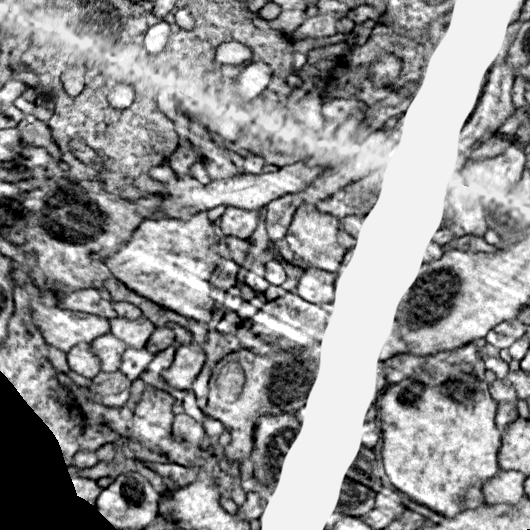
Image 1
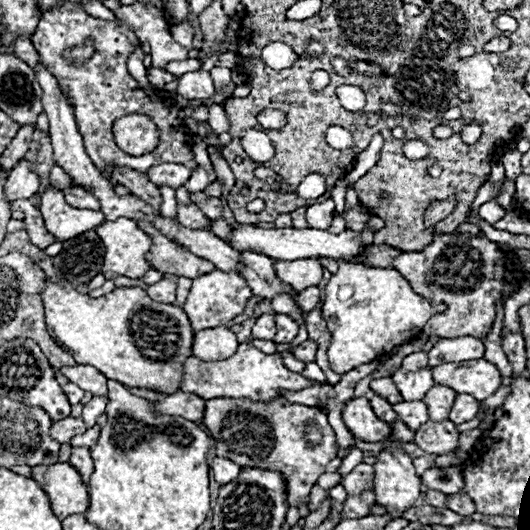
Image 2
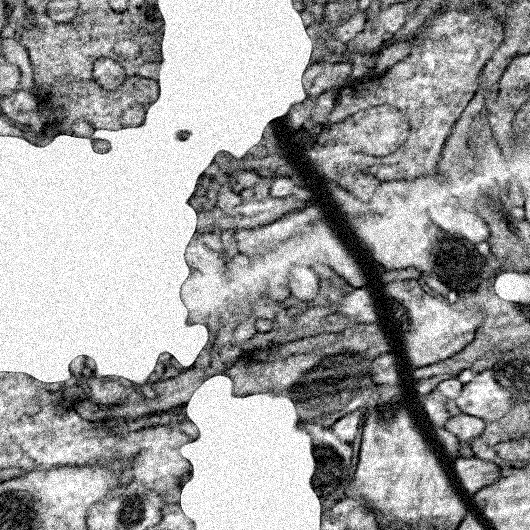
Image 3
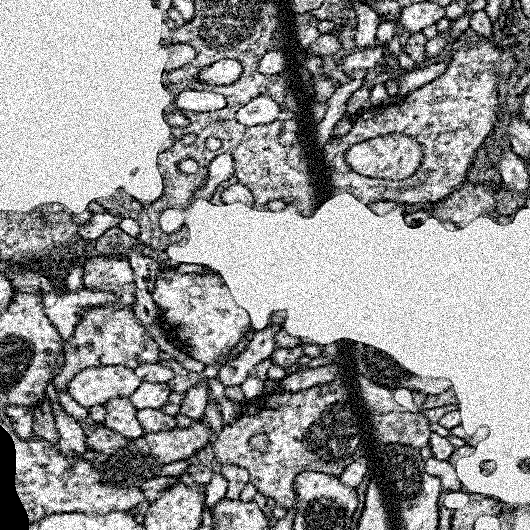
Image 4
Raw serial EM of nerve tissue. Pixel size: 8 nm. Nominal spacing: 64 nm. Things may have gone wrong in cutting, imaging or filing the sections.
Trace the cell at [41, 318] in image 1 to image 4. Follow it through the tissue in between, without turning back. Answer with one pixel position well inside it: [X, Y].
[93, 388]

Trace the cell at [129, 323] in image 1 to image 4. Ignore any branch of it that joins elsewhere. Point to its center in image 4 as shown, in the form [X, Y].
[152, 395]

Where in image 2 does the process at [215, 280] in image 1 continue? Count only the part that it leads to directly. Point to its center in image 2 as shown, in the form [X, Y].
[317, 332]

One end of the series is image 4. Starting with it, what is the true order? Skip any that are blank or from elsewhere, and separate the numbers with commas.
4, 3, 2, 1

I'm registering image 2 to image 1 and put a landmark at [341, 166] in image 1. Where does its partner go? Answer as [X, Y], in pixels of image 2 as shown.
[190, 228]

